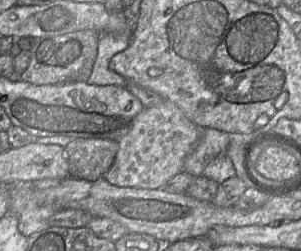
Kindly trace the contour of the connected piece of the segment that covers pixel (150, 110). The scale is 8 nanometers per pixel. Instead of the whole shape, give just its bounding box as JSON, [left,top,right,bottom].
[103,100,205,188]

